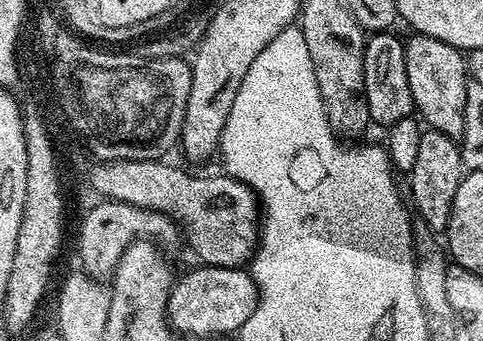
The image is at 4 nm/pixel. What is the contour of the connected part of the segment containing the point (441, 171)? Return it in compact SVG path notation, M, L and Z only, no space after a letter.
M430 128L424 129L423 135L421 136L421 144L419 146L419 151L417 155L417 160L413 163L413 168L409 171L409 178L411 178L411 198L410 201L413 203L415 201L414 209L417 211L419 209L419 214L421 217L422 225L428 226L428 228L433 232L443 232L446 231L447 225L449 224L449 220L451 219L451 209L453 208L453 196L457 196L457 188L461 184L461 180L463 179L463 175L465 173L465 167L463 164L463 152L460 146L460 143L456 141L456 139L450 138L449 136L445 136L445 132L439 132L437 130L432 130Z

